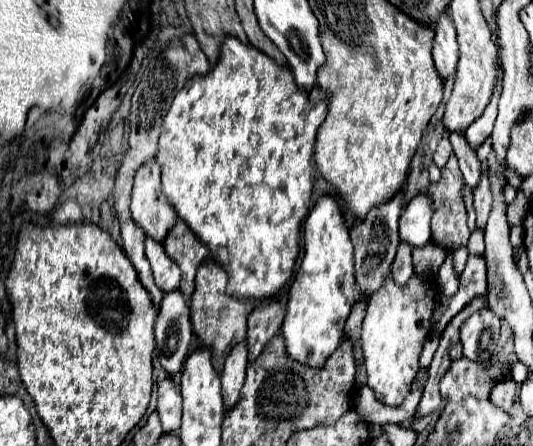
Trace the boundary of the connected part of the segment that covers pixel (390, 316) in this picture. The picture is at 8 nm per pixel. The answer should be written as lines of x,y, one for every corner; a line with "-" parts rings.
388,275
380,291
376,291
376,295
368,299
368,311
362,323
362,351
364,351
364,367
366,367
366,377
368,377
366,385
374,391
376,399
388,407
402,405
402,401
406,399
410,391
410,383
414,381
418,373
418,359
420,359
424,341
432,329
430,319
432,319
436,299
438,299
438,293
434,291
434,283
416,275
404,287
396,285
392,277

